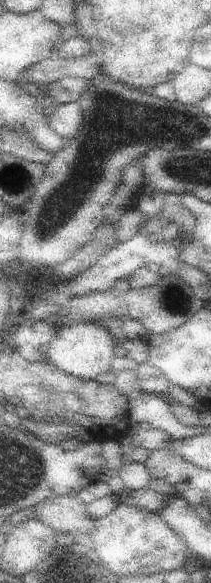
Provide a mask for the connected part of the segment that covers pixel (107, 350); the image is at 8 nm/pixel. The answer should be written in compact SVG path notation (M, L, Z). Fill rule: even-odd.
M95 321L72 323L58 329L56 338L51 342L47 352L49 359L59 369L82 380L94 379L100 374L110 372L112 361L119 354L118 341L109 333L108 328Z

